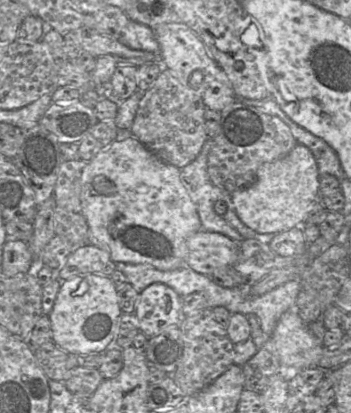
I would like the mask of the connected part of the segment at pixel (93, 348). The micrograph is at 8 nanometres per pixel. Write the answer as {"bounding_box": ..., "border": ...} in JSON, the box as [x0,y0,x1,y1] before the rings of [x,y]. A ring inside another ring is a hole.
{"bounding_box":[48,274,122,355],"border":[[[99,274],[74,276],[61,283],[52,311],[48,315],[51,322],[52,340],[61,349],[75,355],[104,353],[111,348],[118,318],[122,313],[117,288],[109,276]]]}

